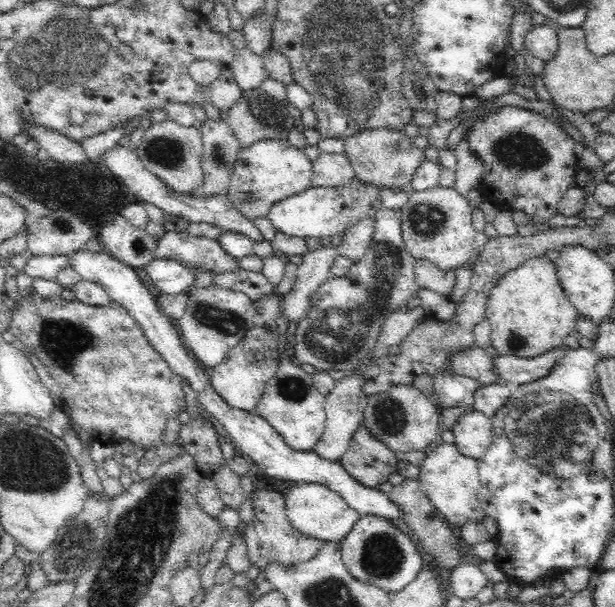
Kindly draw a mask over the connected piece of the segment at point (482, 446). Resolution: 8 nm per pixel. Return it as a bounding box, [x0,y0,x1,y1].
[452,410,492,460]

